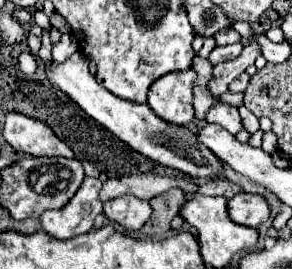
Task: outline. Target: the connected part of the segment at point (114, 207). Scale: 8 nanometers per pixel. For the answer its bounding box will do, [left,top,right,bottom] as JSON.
[104,195,152,231]

